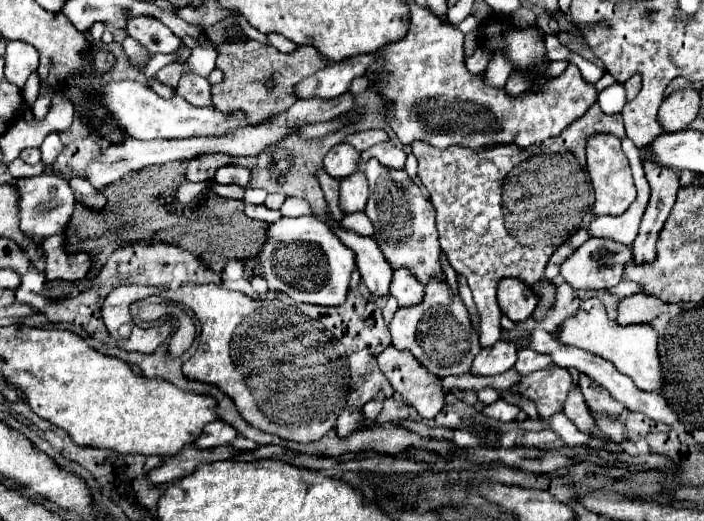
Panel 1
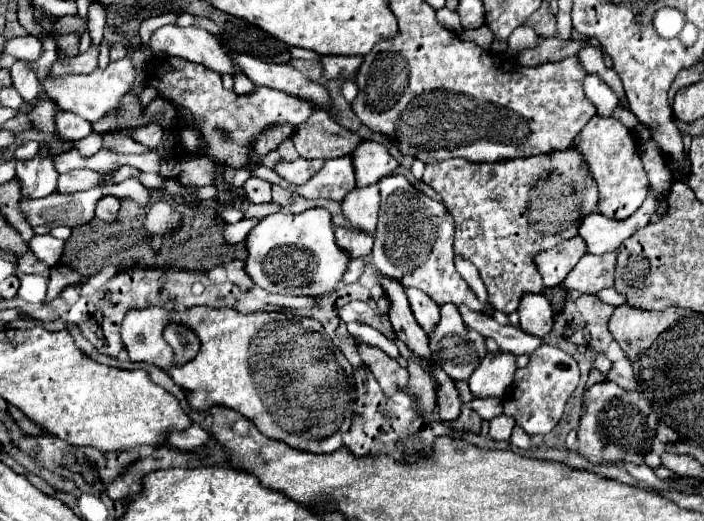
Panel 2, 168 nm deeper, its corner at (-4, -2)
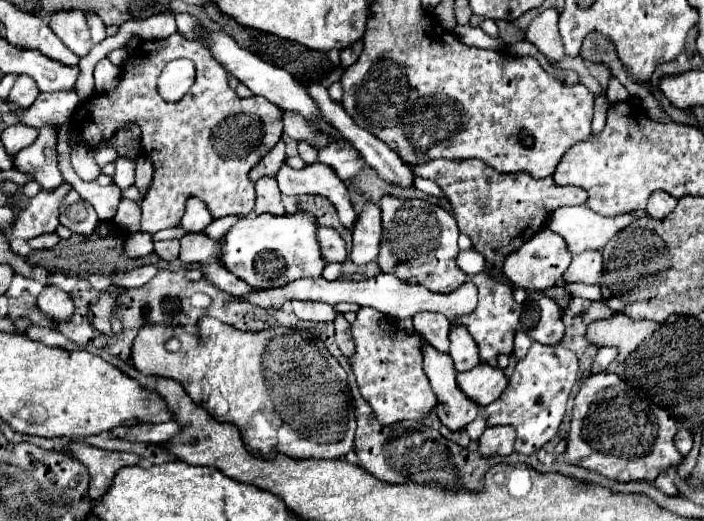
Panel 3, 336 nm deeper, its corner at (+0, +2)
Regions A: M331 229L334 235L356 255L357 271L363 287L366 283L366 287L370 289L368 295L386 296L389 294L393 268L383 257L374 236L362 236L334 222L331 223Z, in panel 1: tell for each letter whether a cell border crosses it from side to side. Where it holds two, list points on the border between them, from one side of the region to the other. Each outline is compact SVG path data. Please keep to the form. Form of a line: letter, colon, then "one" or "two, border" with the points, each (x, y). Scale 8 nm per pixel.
A: one

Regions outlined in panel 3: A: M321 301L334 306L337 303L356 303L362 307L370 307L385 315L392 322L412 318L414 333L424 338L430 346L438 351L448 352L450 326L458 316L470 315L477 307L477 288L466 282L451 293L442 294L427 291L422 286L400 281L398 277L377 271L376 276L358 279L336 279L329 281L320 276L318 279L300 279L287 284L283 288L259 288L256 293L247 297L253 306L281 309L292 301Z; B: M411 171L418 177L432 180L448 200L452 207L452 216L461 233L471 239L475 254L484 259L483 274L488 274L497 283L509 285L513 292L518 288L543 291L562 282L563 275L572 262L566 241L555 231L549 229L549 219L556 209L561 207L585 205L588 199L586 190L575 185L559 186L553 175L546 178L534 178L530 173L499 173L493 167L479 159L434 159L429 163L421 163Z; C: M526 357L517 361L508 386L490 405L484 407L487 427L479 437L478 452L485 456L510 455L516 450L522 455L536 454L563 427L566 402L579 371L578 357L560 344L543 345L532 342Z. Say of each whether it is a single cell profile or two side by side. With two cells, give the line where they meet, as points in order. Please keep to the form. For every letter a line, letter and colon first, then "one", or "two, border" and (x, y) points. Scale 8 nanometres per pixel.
A: two, border (411, 317), (416, 312), (425, 310), (441, 313), (451, 322)
B: two, border (547, 226), (535, 232), (503, 260), (502, 273), (519, 287)
C: two, border (487, 426), (512, 425), (514, 427), (513, 447), (515, 449)

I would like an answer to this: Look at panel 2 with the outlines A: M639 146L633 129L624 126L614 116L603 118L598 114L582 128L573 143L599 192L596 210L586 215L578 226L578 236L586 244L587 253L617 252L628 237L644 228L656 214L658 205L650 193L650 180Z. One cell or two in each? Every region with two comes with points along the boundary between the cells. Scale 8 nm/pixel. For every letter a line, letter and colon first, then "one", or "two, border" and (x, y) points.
A: two, border (650, 193), (633, 213), (623, 219), (610, 218), (595, 210)

